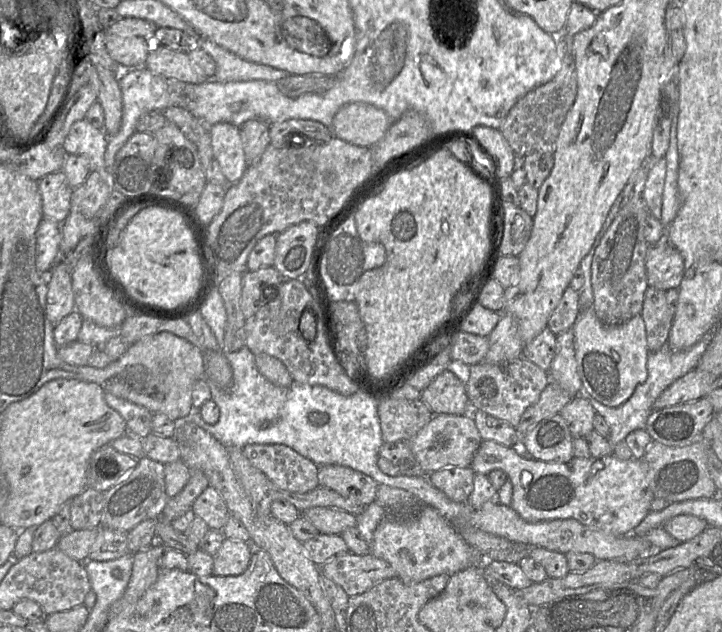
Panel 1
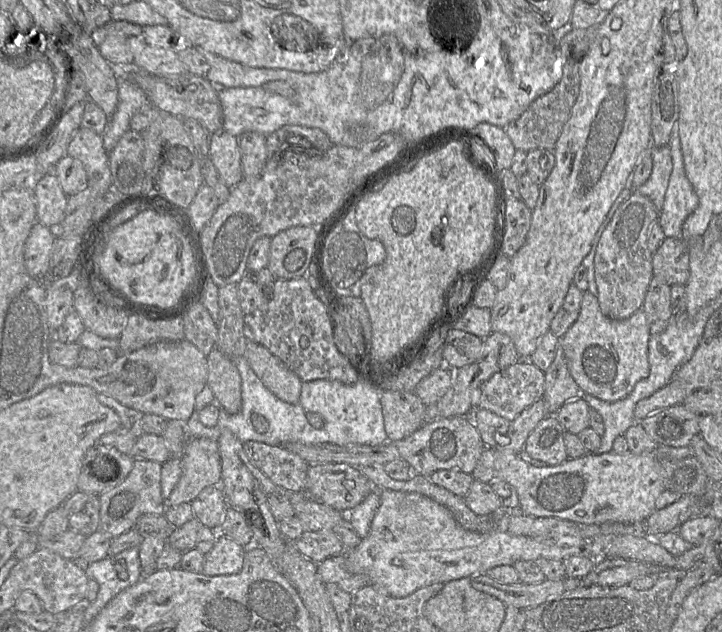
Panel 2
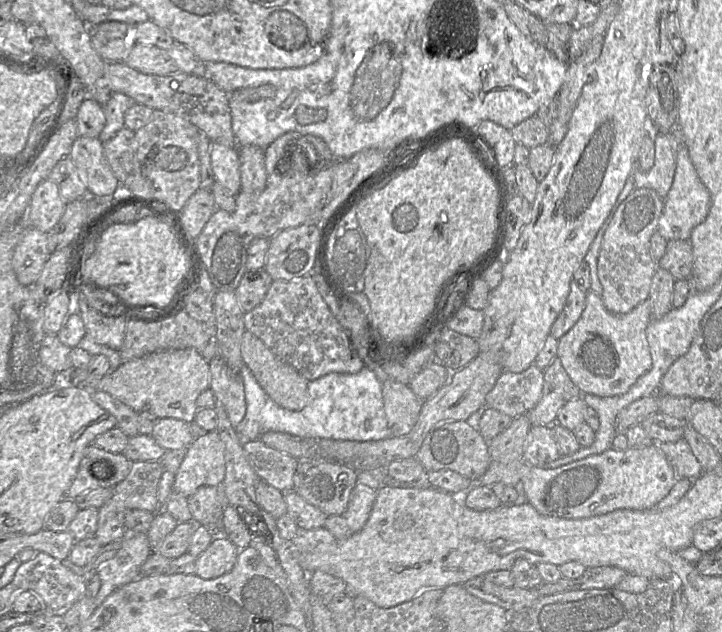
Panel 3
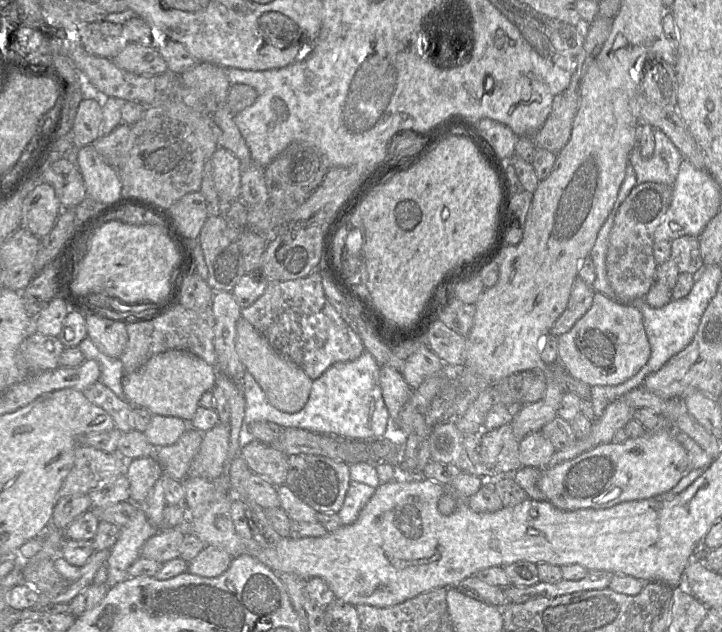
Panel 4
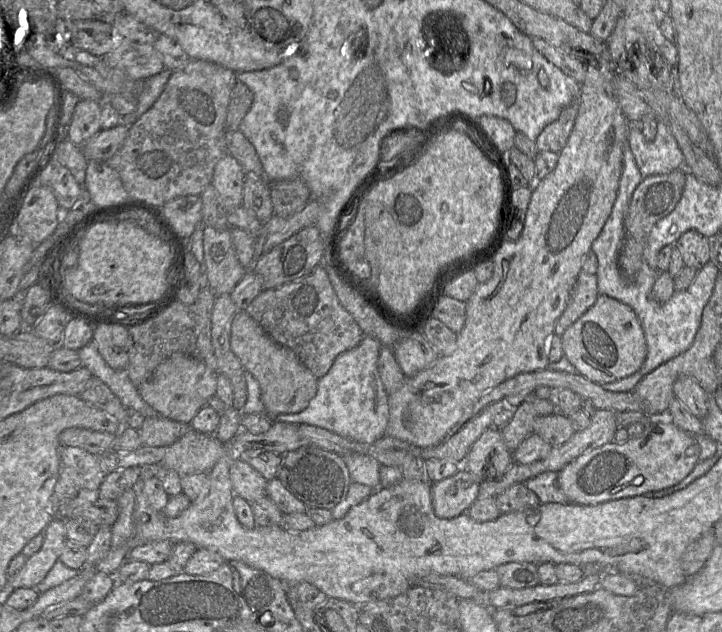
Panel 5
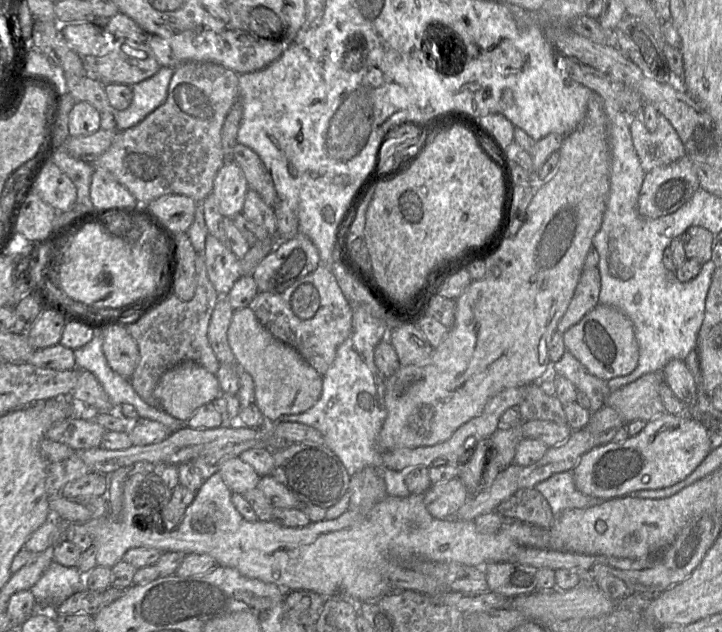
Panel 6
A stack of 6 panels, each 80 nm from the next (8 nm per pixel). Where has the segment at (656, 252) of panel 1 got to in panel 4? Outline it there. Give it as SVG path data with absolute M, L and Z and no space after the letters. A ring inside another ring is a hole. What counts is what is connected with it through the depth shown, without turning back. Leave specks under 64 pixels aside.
M685 235L671 241L671 256L680 273L697 276L704 263L700 252L698 237Z

